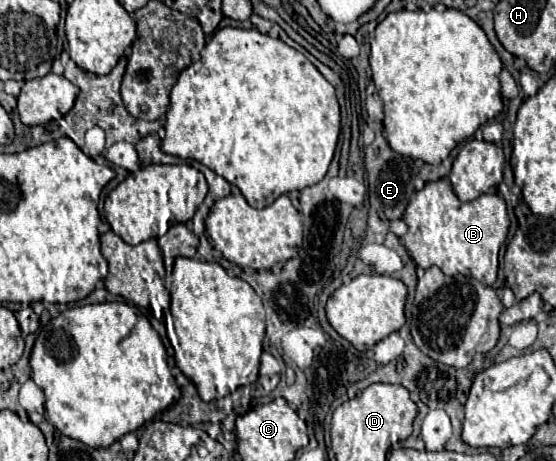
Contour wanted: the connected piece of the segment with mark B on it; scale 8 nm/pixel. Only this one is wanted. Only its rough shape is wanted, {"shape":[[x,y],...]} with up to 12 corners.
{"shape":[[449,179],[407,205],[419,267],[495,283],[509,231],[501,195],[469,203]]}

